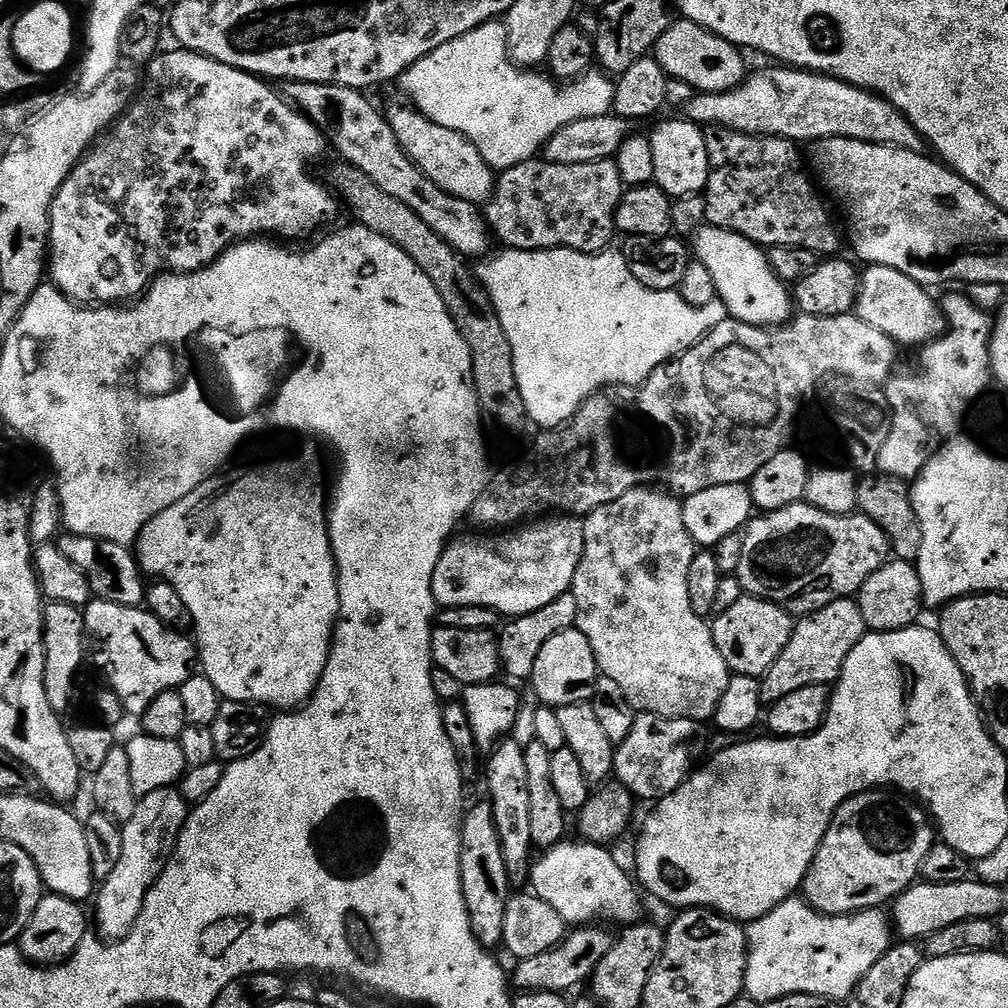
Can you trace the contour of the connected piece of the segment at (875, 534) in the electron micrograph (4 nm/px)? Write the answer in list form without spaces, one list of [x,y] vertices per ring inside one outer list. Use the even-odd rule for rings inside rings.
[[[807,502],[791,504],[777,512],[765,512],[748,521],[743,533],[742,562],[738,562],[735,576],[749,596],[757,596],[785,608],[789,616],[799,618],[830,606],[835,600],[855,597],[862,582],[890,559],[888,538],[882,526],[869,516],[826,514]]]

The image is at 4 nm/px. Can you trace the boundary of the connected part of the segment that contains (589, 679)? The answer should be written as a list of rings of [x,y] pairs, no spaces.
[[[573,626],[554,634],[534,661],[534,674],[530,677],[530,692],[537,697],[541,705],[549,708],[586,704],[596,692],[596,682],[602,673],[594,658],[594,650],[590,650],[590,638]]]

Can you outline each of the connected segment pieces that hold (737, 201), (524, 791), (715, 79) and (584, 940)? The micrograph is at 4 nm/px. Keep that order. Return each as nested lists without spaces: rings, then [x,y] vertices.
[[[708,126],[704,128],[706,150],[710,158],[708,187],[703,193],[706,202],[706,218],[713,228],[736,232],[742,238],[759,244],[767,250],[778,246],[798,246],[810,250],[824,258],[837,255],[840,236],[836,224],[828,217],[828,208],[822,197],[816,193],[817,185],[812,185],[806,160],[800,157],[797,141],[783,140],[777,136],[751,136],[738,130]]]
[[[505,738],[492,749],[488,760],[488,796],[492,817],[498,826],[498,838],[502,842],[502,854],[506,858],[508,878],[513,885],[527,881],[533,863],[534,845],[530,834],[530,785],[526,772],[525,747],[511,738]]]
[[[683,18],[677,19],[668,27],[666,34],[658,38],[654,55],[668,77],[678,82],[687,82],[697,94],[734,90],[746,79],[745,53],[741,49],[726,38],[707,32],[702,26]]]
[[[580,926],[569,931],[564,940],[556,948],[546,950],[542,954],[534,954],[534,958],[526,958],[515,966],[514,984],[517,989],[525,992],[558,992],[568,994],[571,988],[576,988],[580,983],[591,981],[594,970],[606,954],[610,954],[613,933],[608,933],[604,926]]]

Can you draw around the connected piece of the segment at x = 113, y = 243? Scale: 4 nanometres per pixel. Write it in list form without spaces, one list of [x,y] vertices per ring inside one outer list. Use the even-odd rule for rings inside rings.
[[[161,51],[148,61],[142,72],[138,95],[133,99],[128,111],[108,129],[98,146],[93,147],[76,165],[76,169],[68,175],[52,203],[48,229],[50,280],[59,288],[60,293],[81,306],[123,305],[139,297],[156,277],[177,272],[197,272],[207,268],[223,252],[242,240],[264,238],[272,234],[268,232],[281,232],[285,241],[296,242],[292,240],[306,235],[307,232],[316,232],[319,228],[327,229],[335,225],[335,220],[339,218],[340,212],[342,213],[341,201],[325,185],[324,189],[312,173],[312,163],[323,154],[324,148],[326,149],[324,135],[299,108],[289,104],[277,89],[277,93],[272,89],[275,87],[271,83],[265,82],[259,76],[252,76],[234,66],[226,66],[197,52],[175,51]]]

